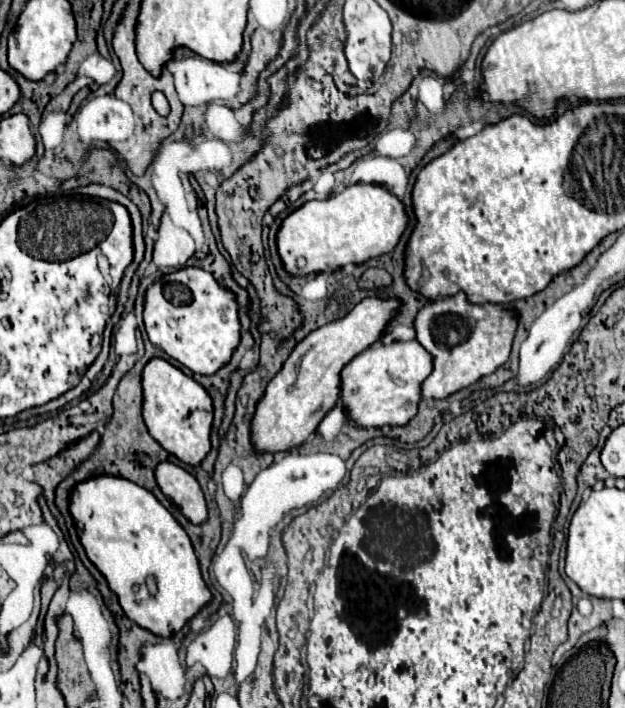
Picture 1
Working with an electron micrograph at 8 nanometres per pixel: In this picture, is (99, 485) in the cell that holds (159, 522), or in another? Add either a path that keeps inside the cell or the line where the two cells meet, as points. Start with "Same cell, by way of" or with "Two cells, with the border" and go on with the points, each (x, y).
Same cell, by way of (129, 506)

